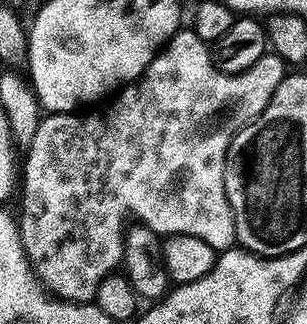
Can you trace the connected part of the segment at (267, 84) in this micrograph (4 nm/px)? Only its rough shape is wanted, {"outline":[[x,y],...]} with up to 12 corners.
{"outline":[[178,30],[96,110],[42,115],[17,229],[93,302],[125,219],[237,244],[233,135],[287,75]]}

